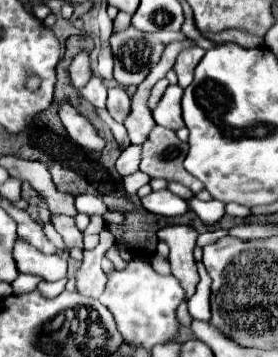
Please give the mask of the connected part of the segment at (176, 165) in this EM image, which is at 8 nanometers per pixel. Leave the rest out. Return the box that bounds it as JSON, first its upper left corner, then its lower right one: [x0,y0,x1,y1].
[140,127,204,195]

